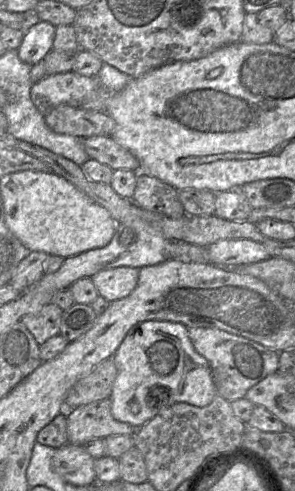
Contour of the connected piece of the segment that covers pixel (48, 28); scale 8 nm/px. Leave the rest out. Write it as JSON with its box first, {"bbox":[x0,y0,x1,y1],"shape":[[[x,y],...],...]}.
{"bbox":[18,21,56,66],"shape":[[[33,21],[18,48],[20,60],[32,66],[42,61],[52,50],[55,33],[56,27],[51,23]]]}

